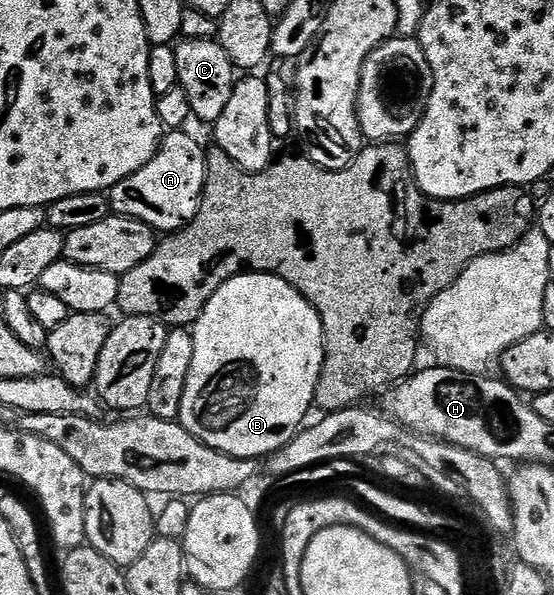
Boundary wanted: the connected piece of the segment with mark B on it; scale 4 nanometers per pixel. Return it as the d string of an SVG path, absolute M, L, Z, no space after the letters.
M244 272L213 292L191 335L193 368L189 368L185 396L181 396L179 425L209 444L209 448L234 458L263 460L289 444L315 406L315 389L323 367L323 325L319 313L285 280L272 274Z

